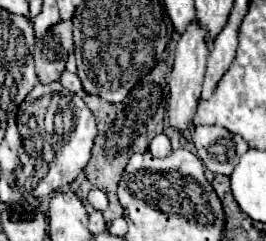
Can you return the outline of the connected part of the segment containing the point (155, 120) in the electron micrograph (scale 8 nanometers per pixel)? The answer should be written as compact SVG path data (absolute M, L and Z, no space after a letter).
M158 62L156 68L150 72L150 76L142 78L142 82L138 82L134 86L134 90L130 90L130 94L120 104L102 102L102 98L98 98L94 94L84 96L86 106L90 106L90 110L94 112L96 120L98 120L98 136L94 142L92 158L90 158L88 166L84 168L84 172L86 172L88 180L96 188L100 188L110 200L110 206L104 212L106 224L110 224L114 218L124 214L124 210L116 198L116 188L118 188L120 176L122 176L130 156L136 152L146 152L150 140L164 130L164 104L166 104L164 102L164 88L166 88L164 76L166 76L166 64Z

